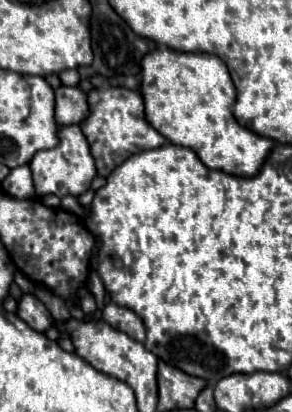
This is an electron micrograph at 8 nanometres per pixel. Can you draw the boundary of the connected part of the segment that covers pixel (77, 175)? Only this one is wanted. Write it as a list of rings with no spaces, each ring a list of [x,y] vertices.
[[[81,125],[61,127],[59,129],[59,145],[53,149],[47,149],[47,151],[37,151],[29,167],[33,171],[35,191],[39,197],[49,195],[49,193],[55,193],[57,197],[65,197],[65,195],[79,197],[91,187],[91,181],[97,175],[95,161],[91,157],[89,143],[81,131]]]

